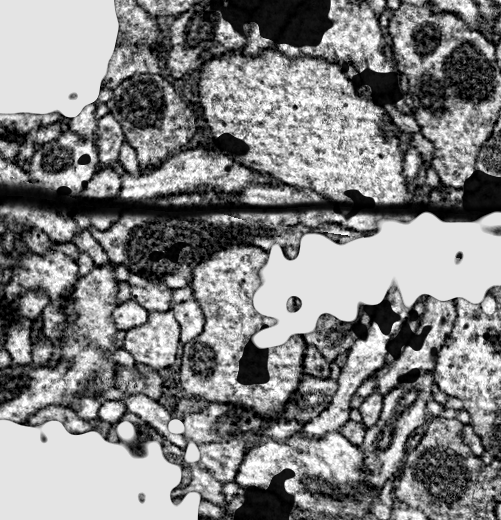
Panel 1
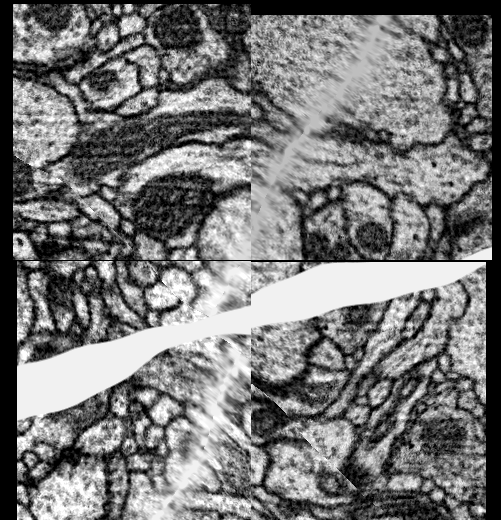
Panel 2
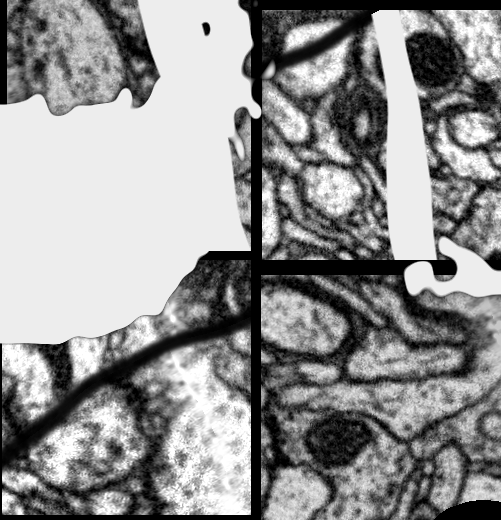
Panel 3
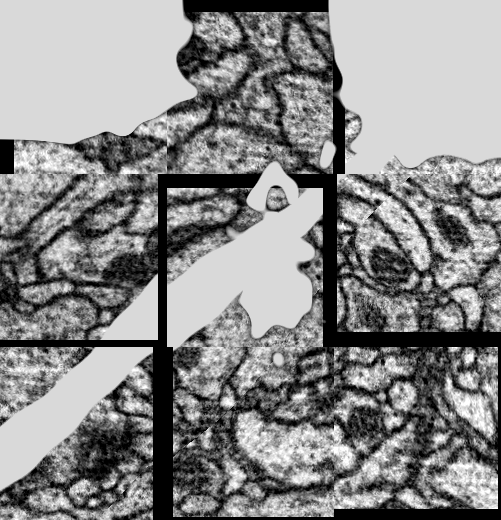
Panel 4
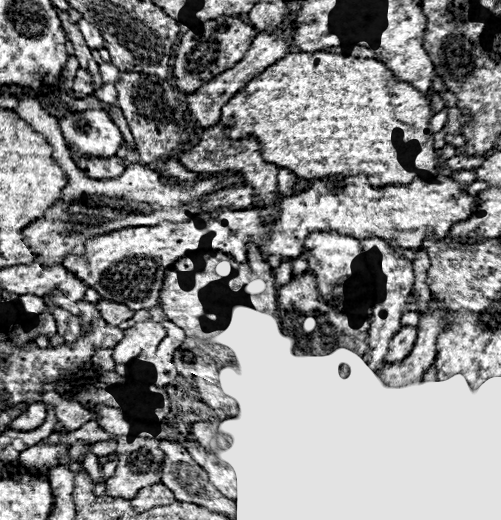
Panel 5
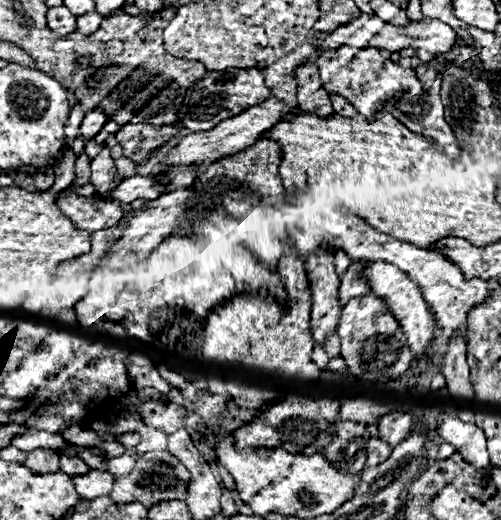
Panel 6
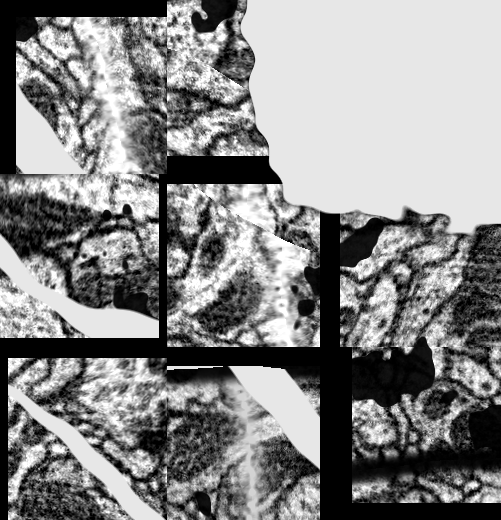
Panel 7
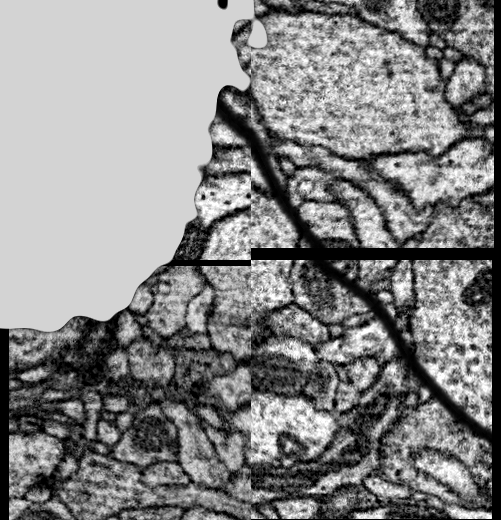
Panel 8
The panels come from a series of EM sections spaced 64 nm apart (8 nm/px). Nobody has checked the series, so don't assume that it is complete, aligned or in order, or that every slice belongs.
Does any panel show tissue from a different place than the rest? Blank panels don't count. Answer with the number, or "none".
3

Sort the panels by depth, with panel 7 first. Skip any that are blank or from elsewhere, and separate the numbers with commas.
7, 1, 2, 5, 8, 6, 4

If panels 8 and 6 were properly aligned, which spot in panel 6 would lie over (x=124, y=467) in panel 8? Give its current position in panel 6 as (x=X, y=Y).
(x=131, y=503)

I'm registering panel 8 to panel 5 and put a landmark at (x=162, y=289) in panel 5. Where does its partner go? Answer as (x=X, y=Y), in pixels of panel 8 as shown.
(x=207, y=249)

